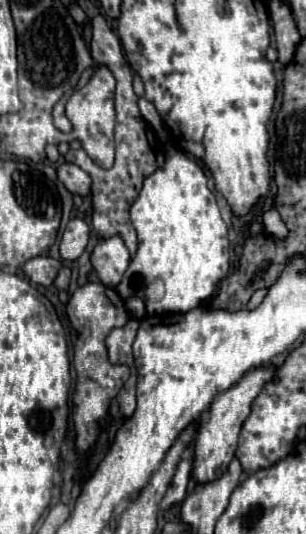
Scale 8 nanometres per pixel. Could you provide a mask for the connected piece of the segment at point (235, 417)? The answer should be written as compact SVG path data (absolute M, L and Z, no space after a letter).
M256 368L244 374L244 378L232 386L230 390L226 390L224 394L218 394L210 406L210 416L206 418L206 422L202 424L200 432L196 434L196 442L194 442L194 466L192 466L192 478L196 484L208 484L218 480L224 470L228 470L230 460L234 458L236 452L236 442L238 442L238 434L240 428L244 424L244 418L248 418L250 408L252 408L252 398L256 398L256 394L260 394L264 382L272 380L272 370L264 370L264 368Z

